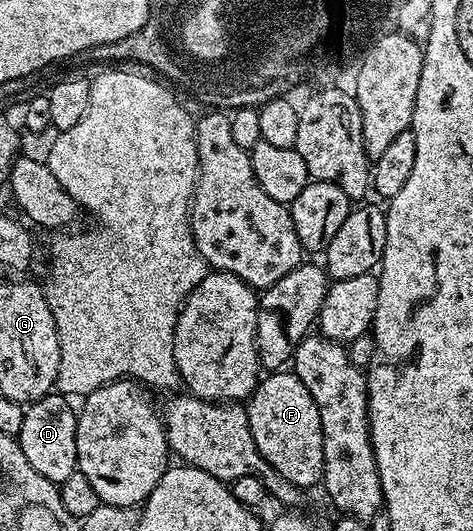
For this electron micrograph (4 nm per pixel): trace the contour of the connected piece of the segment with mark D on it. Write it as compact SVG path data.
M58 393L46 395L30 404L24 410L21 433L17 436L21 453L29 460L29 465L41 473L50 483L60 484L79 466L77 461L77 411L70 407L68 400Z

